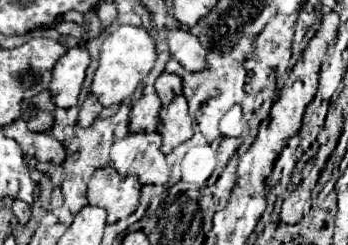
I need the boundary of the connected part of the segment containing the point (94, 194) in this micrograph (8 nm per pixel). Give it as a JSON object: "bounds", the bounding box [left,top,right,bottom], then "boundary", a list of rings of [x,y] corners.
{"bounds":[89,167,141,223],"boundary":[[[113,167],[97,169],[89,181],[89,205],[107,211],[107,223],[129,217],[139,205],[141,183],[135,177],[121,177]]]}

